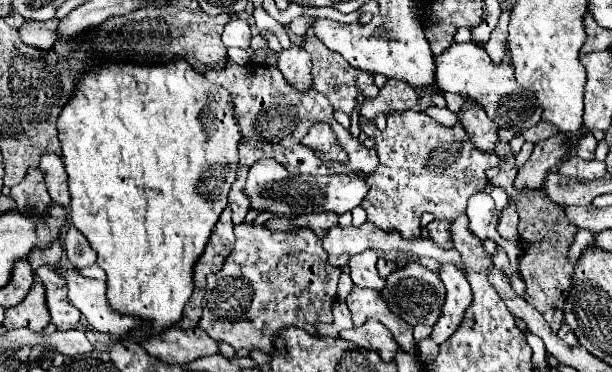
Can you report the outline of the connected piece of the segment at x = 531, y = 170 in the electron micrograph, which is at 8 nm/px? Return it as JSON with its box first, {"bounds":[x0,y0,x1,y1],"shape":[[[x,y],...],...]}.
{"bounds":[515,134,569,188],"shape":[[[561,134],[535,144],[531,158],[525,162],[523,168],[519,168],[519,176],[515,178],[515,188],[541,188],[545,174],[551,168],[555,168],[557,162],[567,152],[569,152],[569,142]]]}

